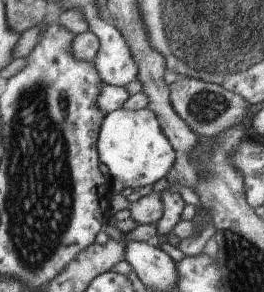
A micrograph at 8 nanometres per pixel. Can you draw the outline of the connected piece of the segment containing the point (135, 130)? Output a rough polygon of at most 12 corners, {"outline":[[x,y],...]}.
{"outline":[[148,108],[109,113],[110,189],[162,186],[175,149]]}

